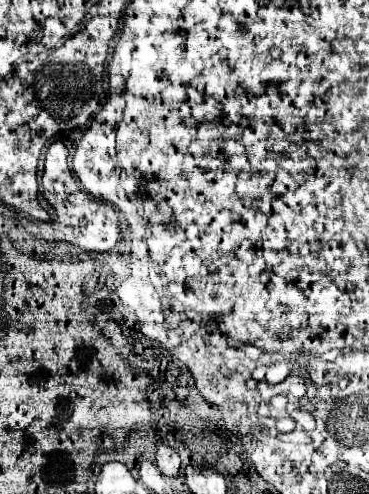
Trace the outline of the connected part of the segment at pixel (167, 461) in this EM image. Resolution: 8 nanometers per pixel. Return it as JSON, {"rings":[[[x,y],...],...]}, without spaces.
{"rings":[[[158,445],[158,451],[156,451],[156,465],[158,469],[166,475],[166,477],[178,477],[180,473],[180,457],[178,453],[172,449],[172,447],[166,447],[166,445]]]}

